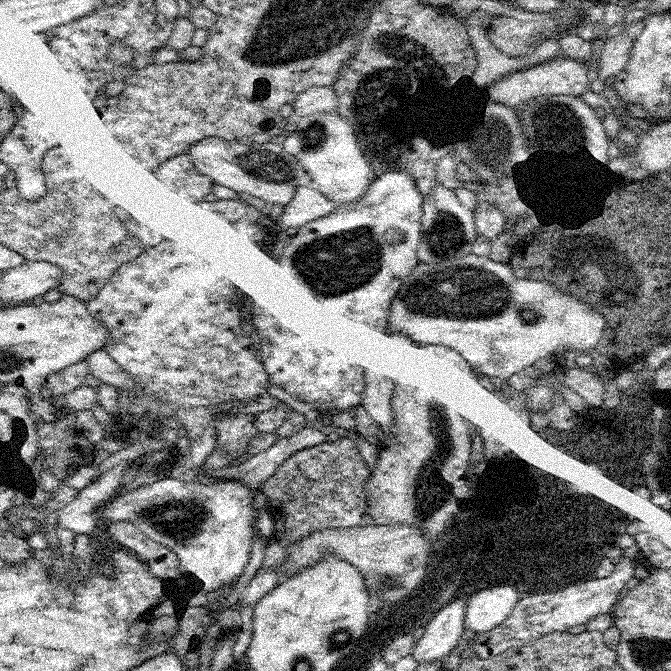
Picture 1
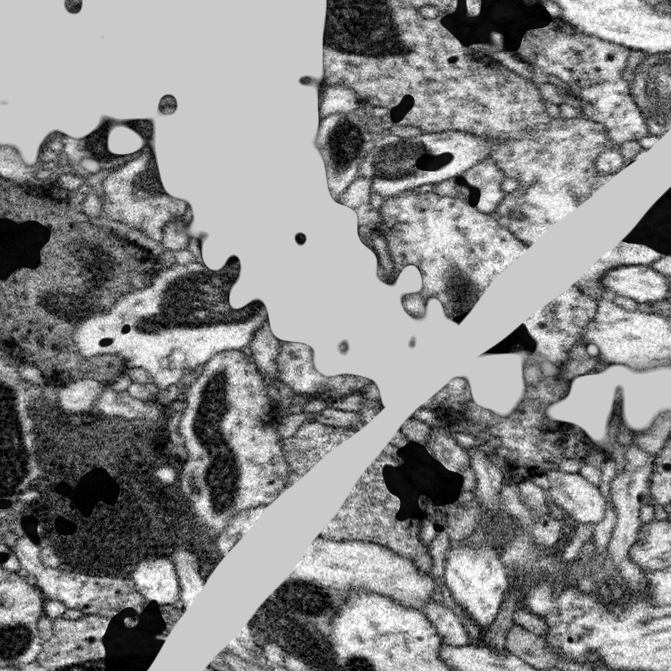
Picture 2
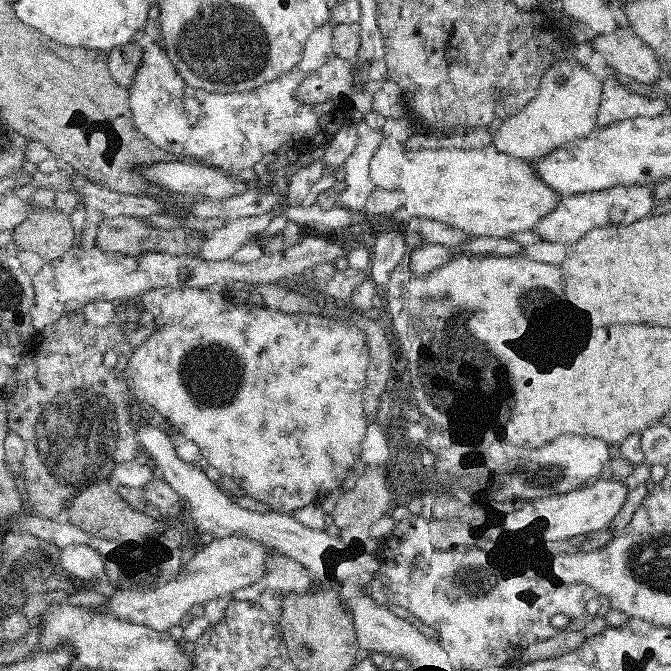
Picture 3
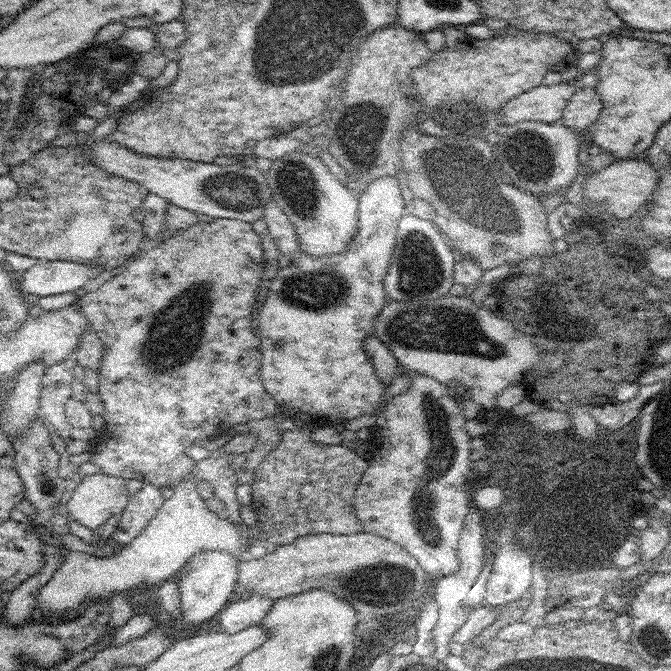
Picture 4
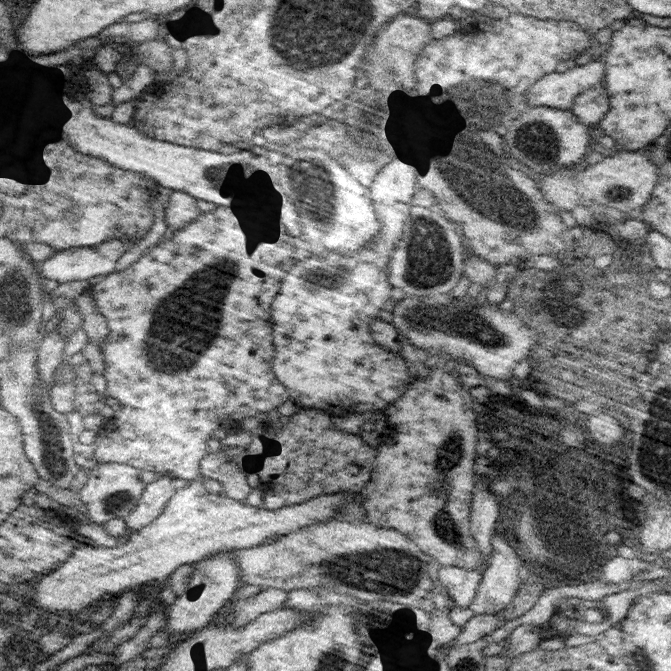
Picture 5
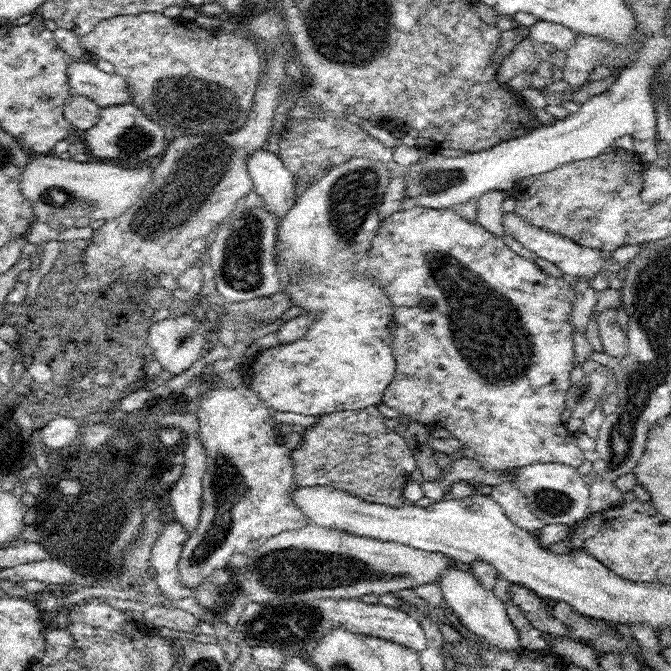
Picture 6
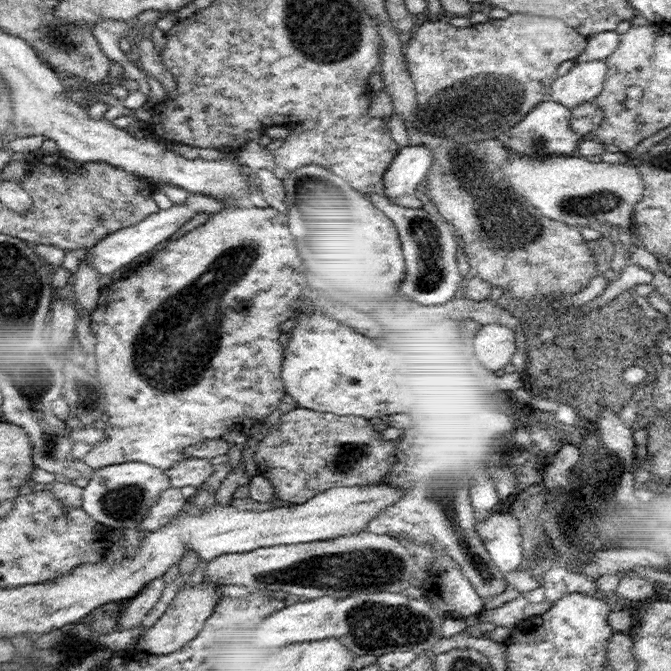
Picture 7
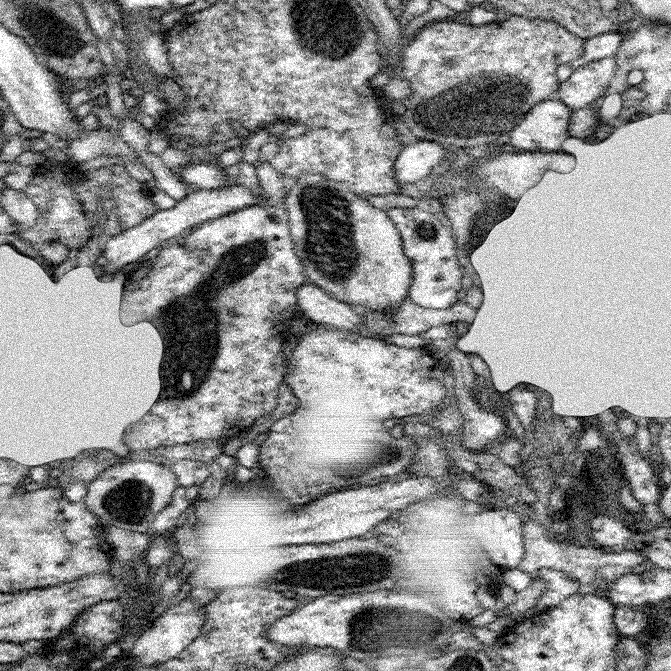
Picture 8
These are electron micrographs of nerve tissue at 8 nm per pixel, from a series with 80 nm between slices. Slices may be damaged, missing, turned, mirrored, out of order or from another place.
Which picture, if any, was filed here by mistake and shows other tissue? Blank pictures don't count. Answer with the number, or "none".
3

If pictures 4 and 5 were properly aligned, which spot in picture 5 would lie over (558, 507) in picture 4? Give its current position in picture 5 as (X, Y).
(548, 519)

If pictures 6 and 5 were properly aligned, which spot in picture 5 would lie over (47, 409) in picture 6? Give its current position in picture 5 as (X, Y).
(623, 409)

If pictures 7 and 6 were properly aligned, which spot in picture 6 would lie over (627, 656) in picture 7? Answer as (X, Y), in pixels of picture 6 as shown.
(43, 656)

